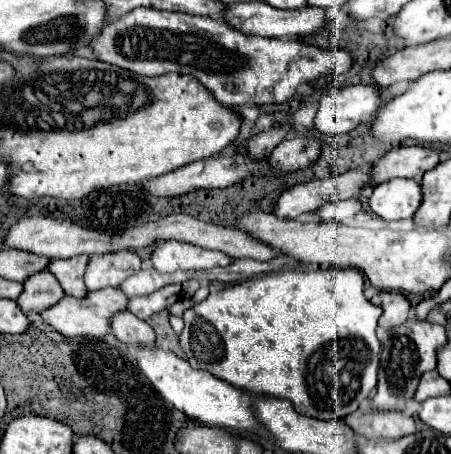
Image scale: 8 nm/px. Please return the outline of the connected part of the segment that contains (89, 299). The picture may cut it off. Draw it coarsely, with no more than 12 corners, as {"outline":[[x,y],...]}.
{"outline":[[118,288],[64,294],[40,312],[66,338],[104,336],[126,308]]}

